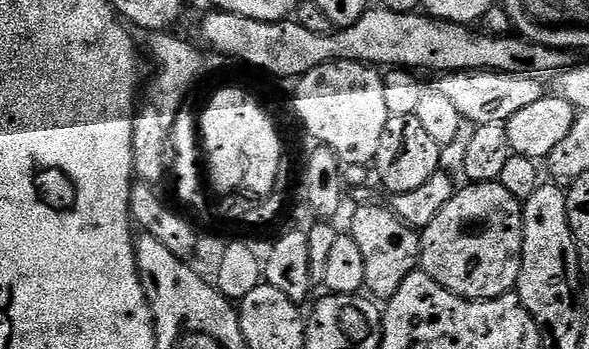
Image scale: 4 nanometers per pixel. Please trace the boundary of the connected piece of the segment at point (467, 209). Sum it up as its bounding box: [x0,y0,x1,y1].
[420,182,522,300]

